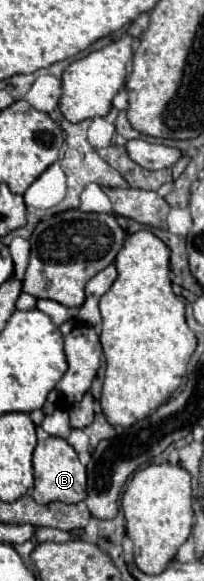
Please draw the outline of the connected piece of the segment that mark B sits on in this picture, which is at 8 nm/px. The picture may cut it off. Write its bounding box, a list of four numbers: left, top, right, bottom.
[33,436,87,504]

